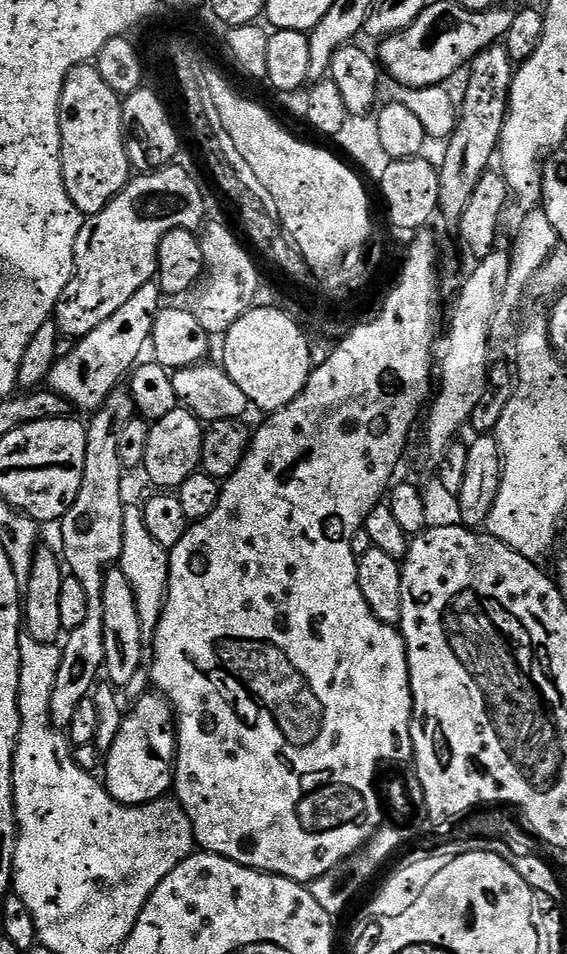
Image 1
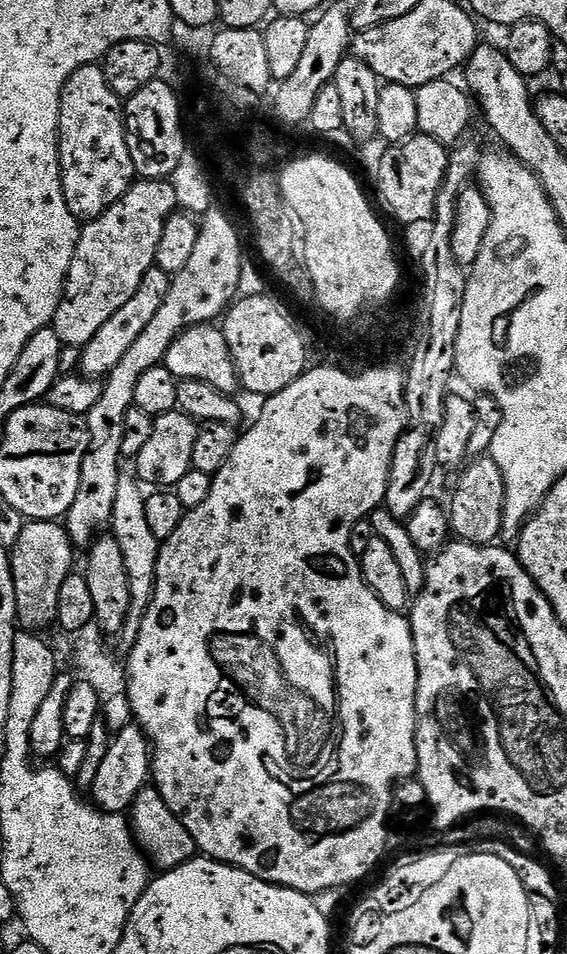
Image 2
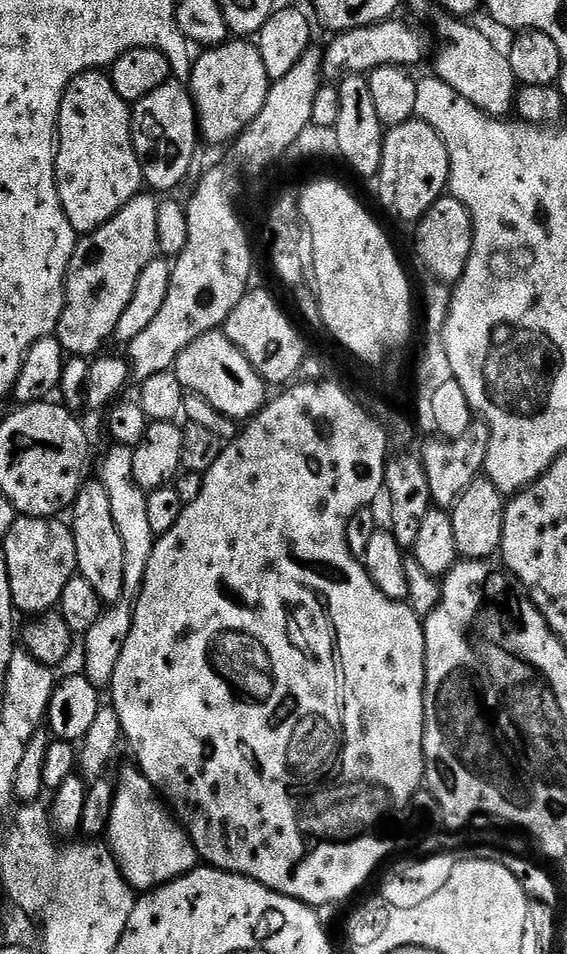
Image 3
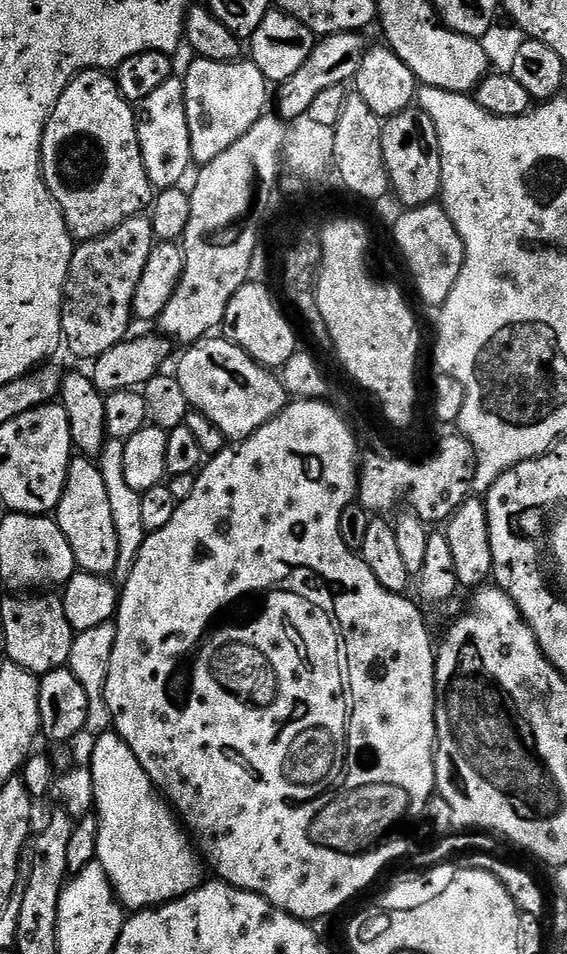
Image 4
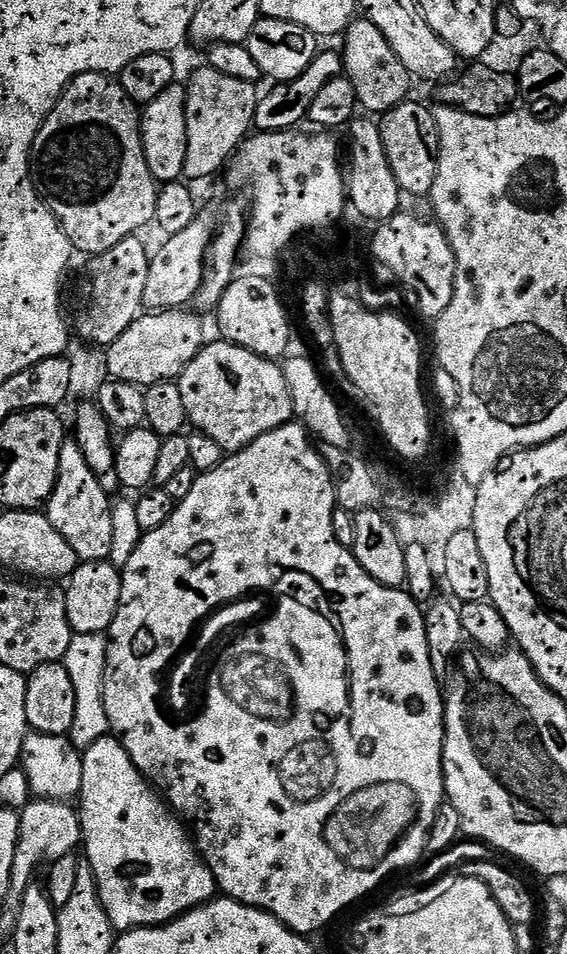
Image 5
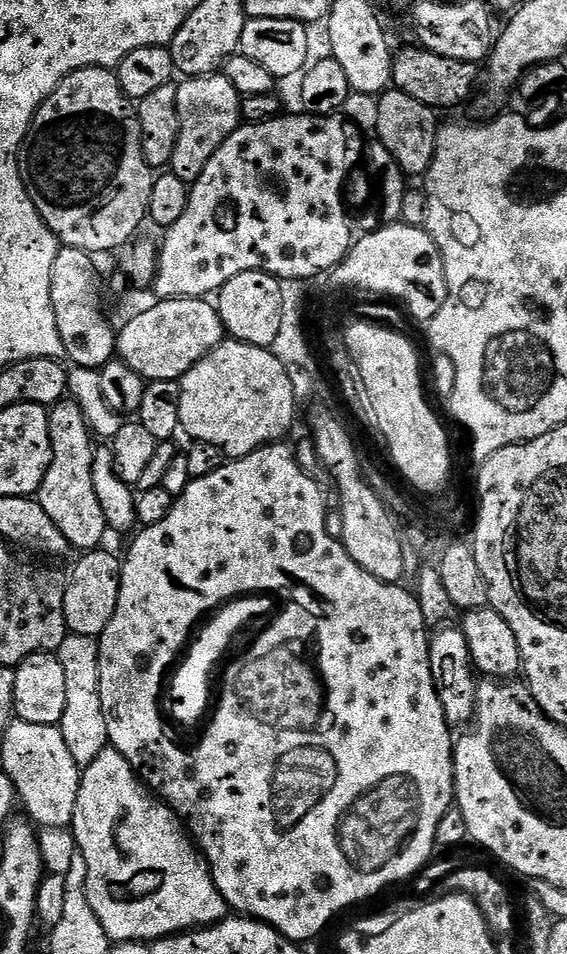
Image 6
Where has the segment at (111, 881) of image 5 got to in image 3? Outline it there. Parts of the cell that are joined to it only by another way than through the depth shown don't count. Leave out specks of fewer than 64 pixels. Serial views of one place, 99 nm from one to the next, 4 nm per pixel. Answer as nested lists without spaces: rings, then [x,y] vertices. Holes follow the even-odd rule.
[[[129,766],[129,768],[122,769],[120,780],[115,781],[115,786],[114,806],[110,814],[106,836],[110,841],[111,850],[116,856],[120,872],[128,880],[128,884],[133,890],[159,888],[161,884],[169,884],[171,880],[176,880],[197,867],[198,857],[192,839],[180,827],[180,821],[176,819],[175,815],[170,814],[168,805],[164,803],[160,793],[156,791],[156,787],[140,773],[139,768]]]

